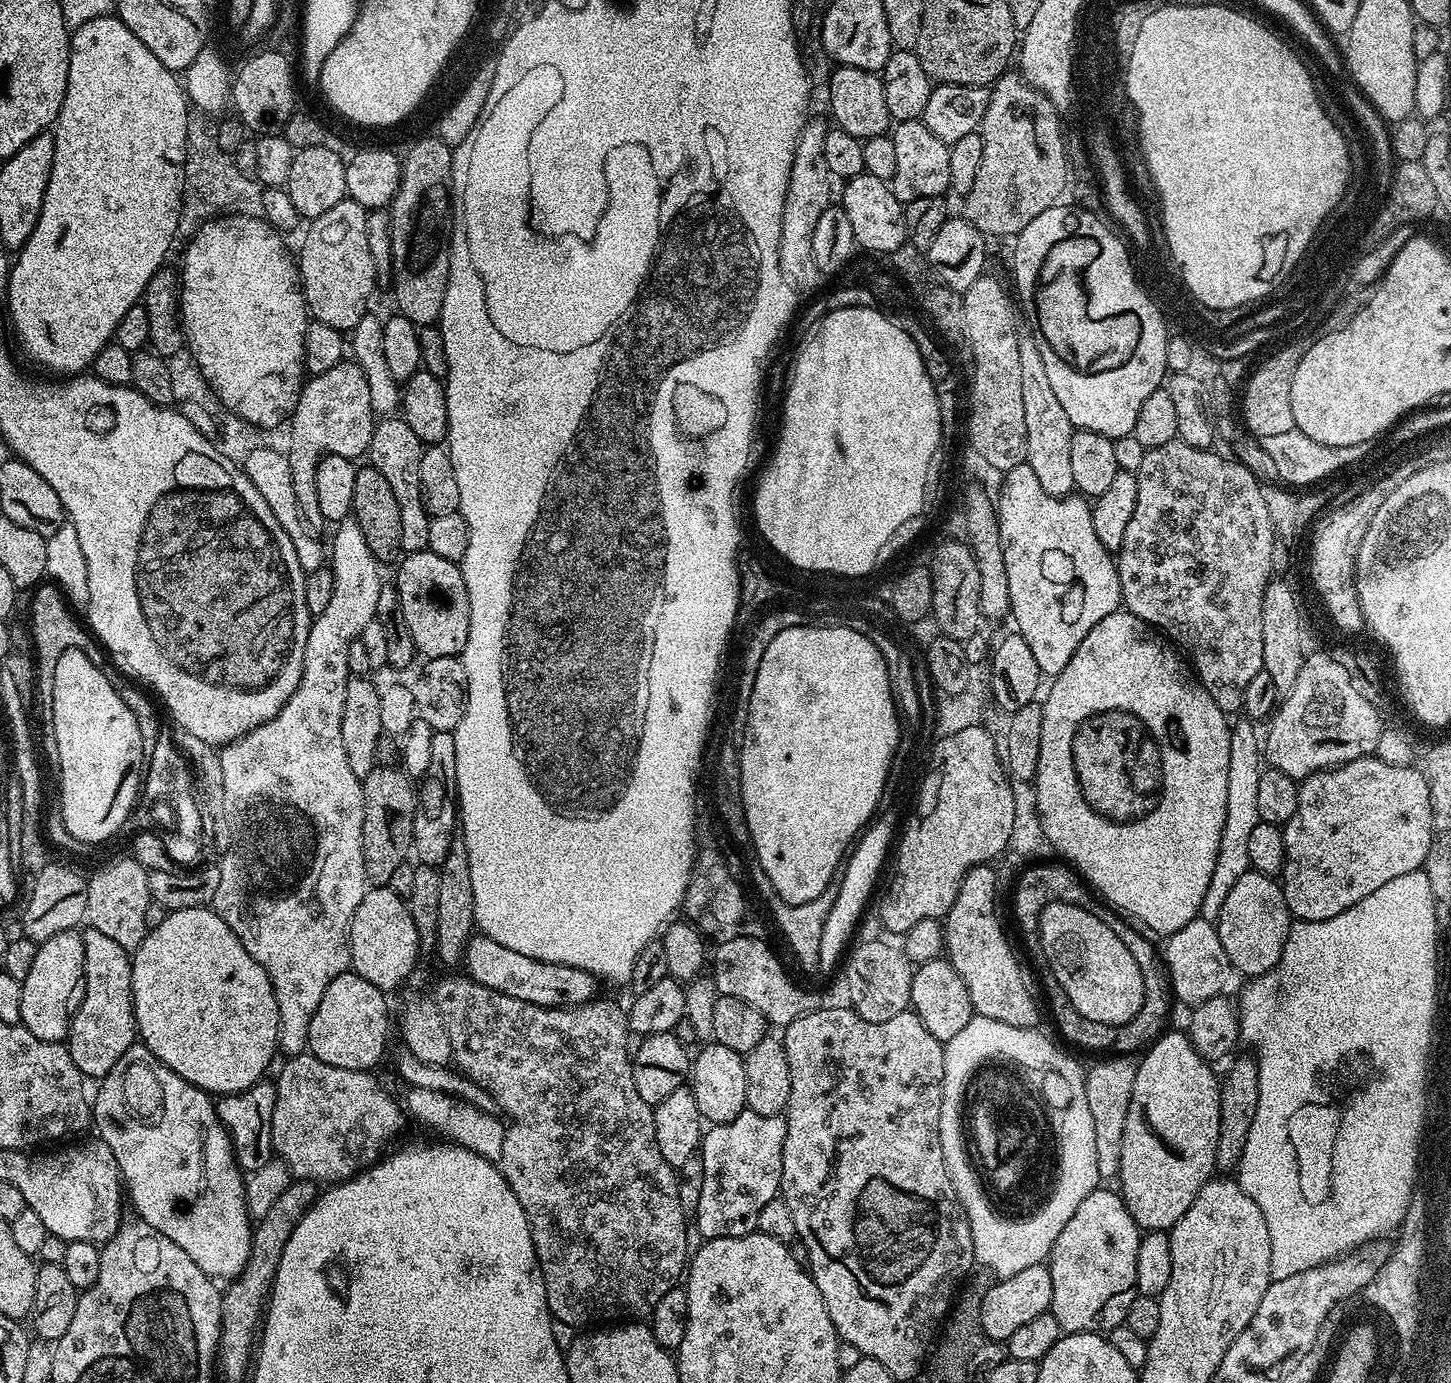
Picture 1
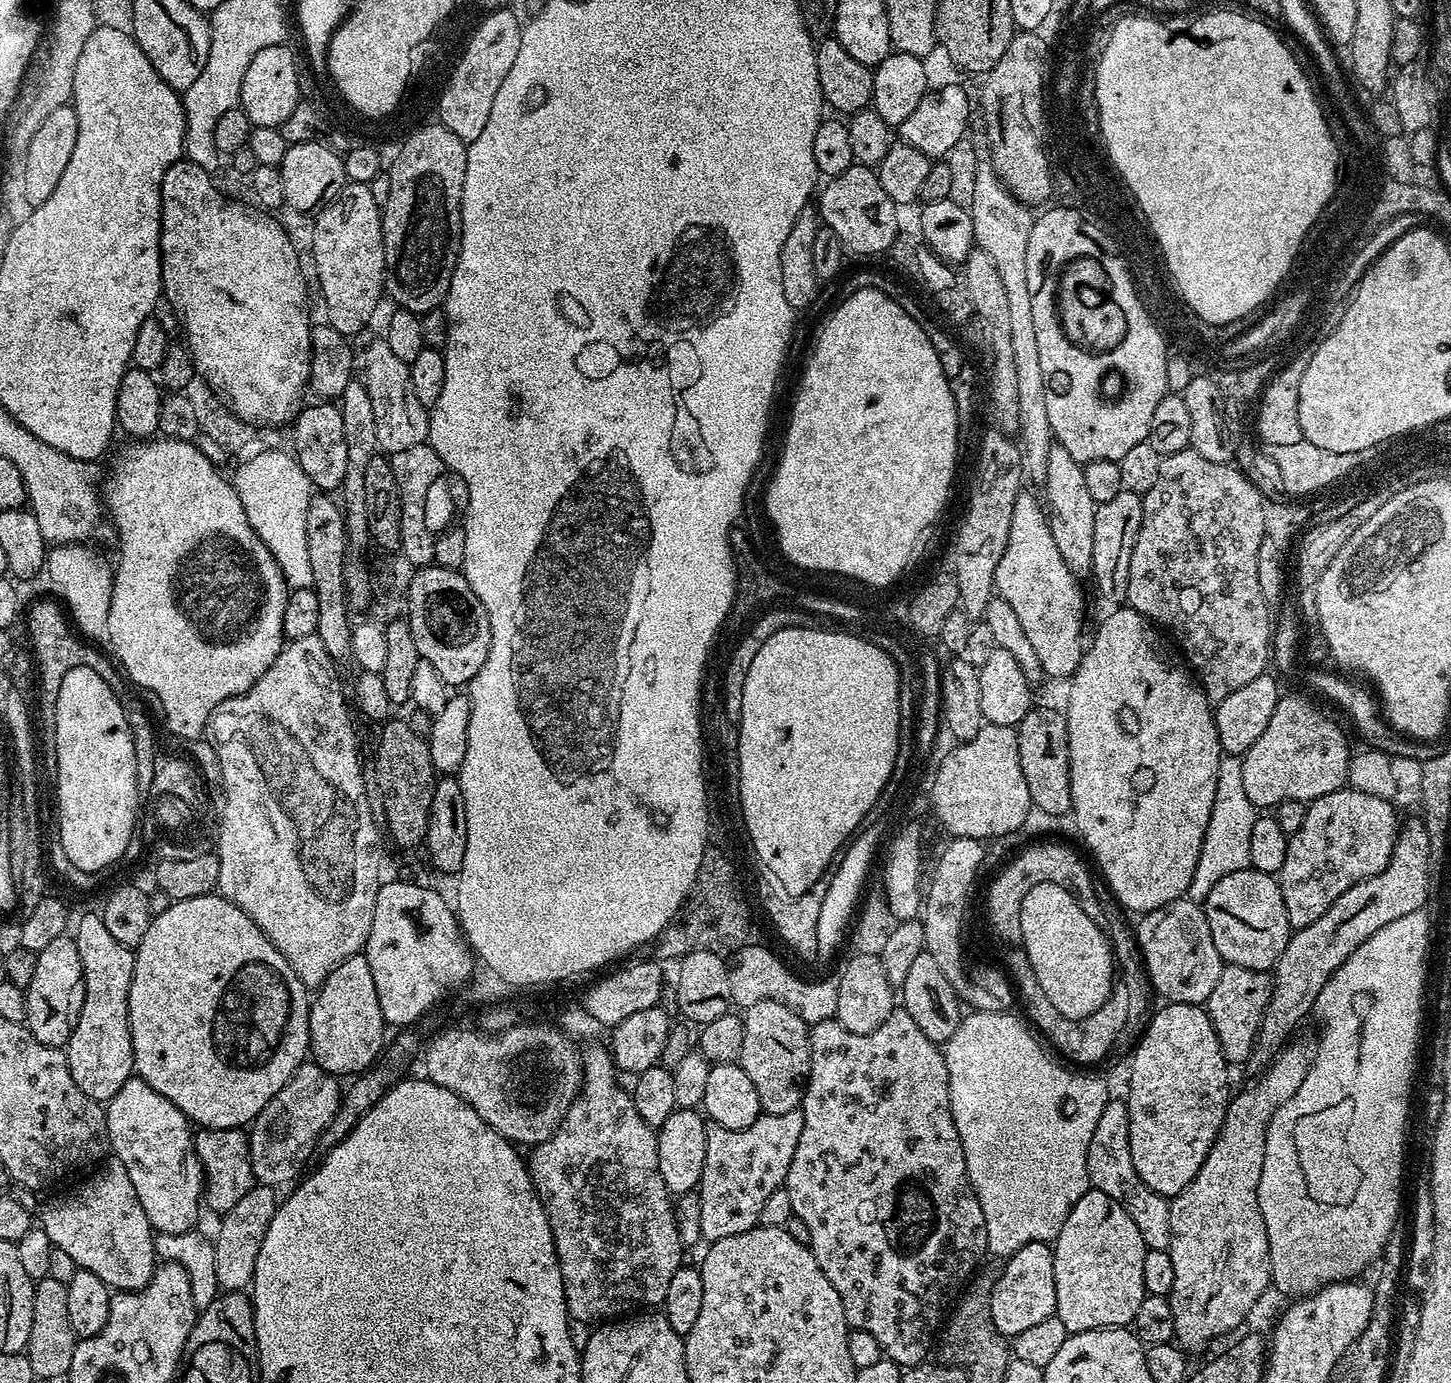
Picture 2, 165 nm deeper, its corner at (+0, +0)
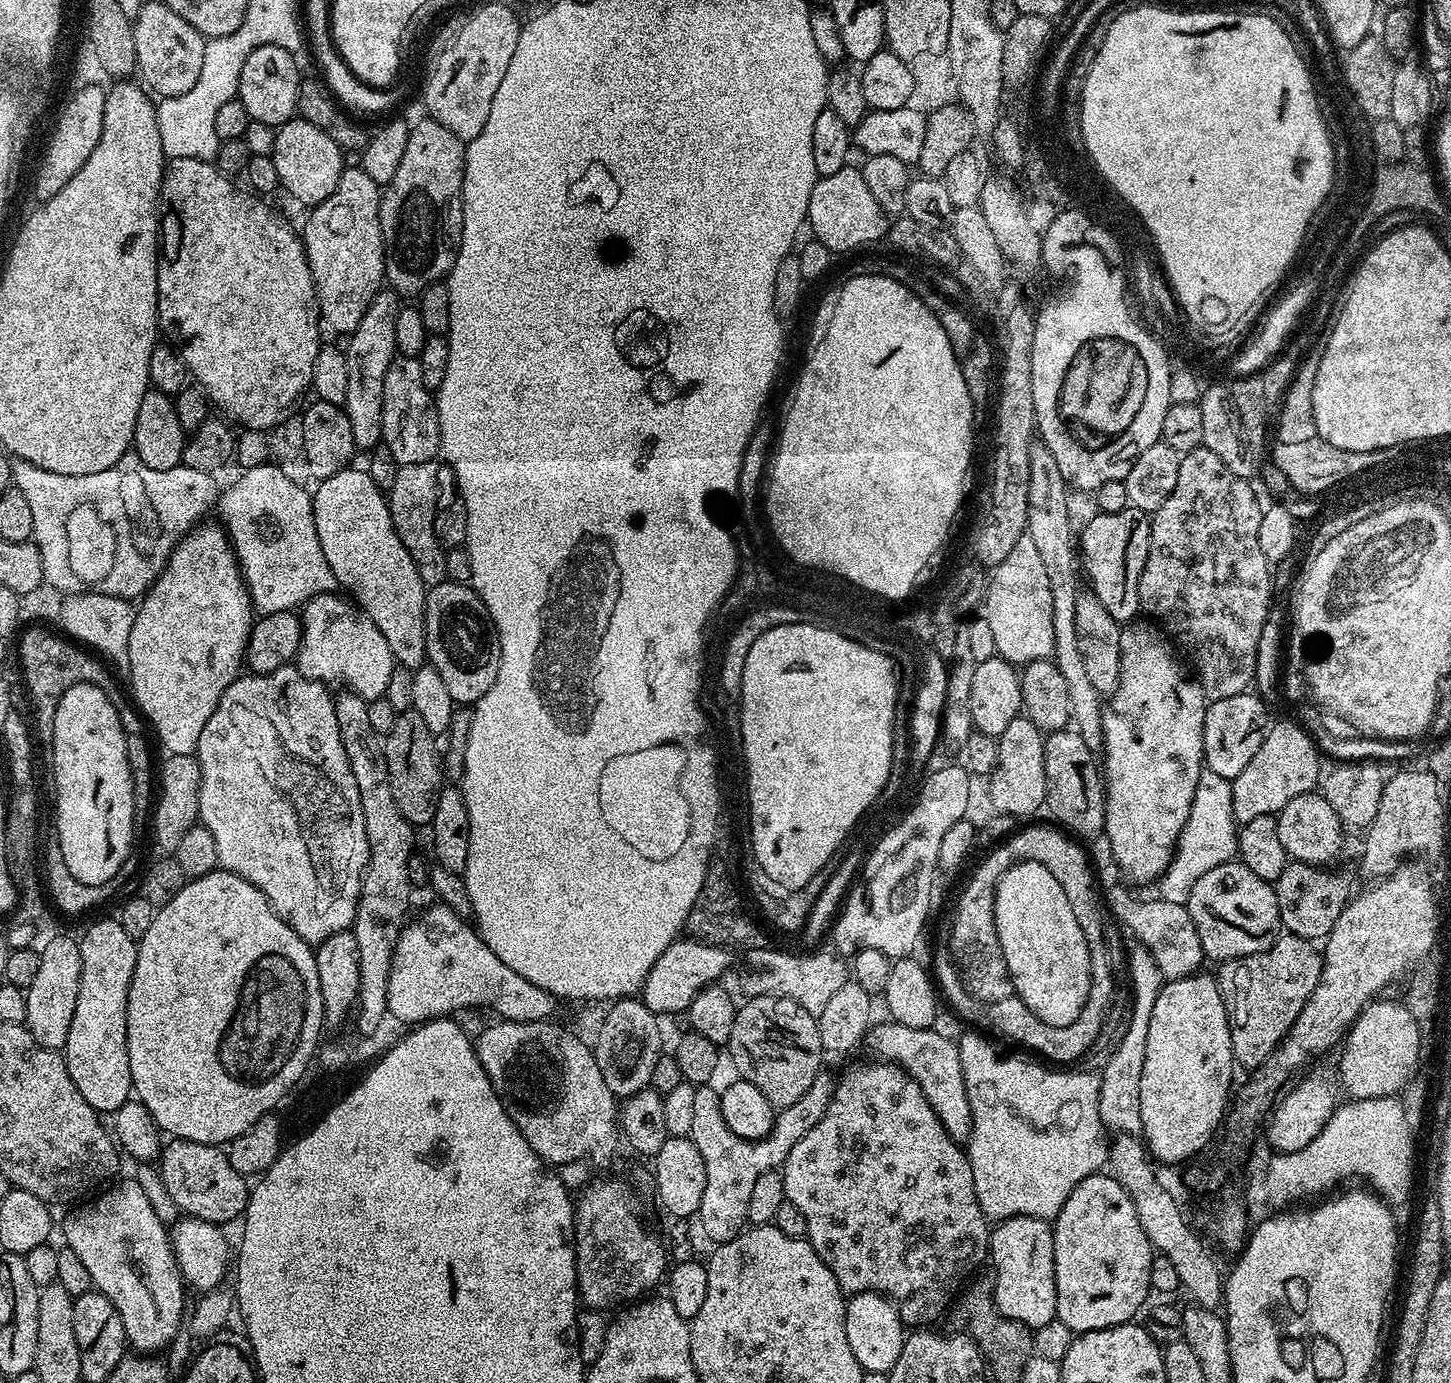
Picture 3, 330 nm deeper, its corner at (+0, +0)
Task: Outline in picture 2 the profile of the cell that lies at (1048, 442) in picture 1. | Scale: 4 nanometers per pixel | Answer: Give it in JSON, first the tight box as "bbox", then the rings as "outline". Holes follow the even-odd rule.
{"bbox":[1042,443,1096,574],"outline":[[[1052,443],[1050,454],[1046,458],[1046,474],[1042,491],[1048,495],[1046,515],[1050,534],[1054,534],[1054,546],[1058,546],[1058,554],[1066,562],[1066,566],[1077,574],[1088,574],[1092,571],[1092,555],[1094,554],[1094,514],[1096,503],[1086,490],[1084,465],[1080,464],[1058,443]]]}

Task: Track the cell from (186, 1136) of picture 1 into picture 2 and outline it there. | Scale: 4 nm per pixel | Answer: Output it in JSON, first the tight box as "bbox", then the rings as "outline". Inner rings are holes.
{"bbox":[106,1078,204,1234],"outline":[[[133,1078],[106,1102],[106,1115],[111,1155],[126,1166],[126,1174],[130,1174],[130,1182],[134,1182],[134,1194],[138,1202],[142,1202],[142,1210],[146,1210],[146,1218],[152,1223],[153,1229],[164,1234],[193,1231],[202,1209],[204,1167],[200,1165],[196,1153],[193,1125],[182,1114],[182,1110],[178,1110],[174,1102],[162,1098],[162,1094],[158,1094],[158,1090],[151,1088],[145,1080]]]}

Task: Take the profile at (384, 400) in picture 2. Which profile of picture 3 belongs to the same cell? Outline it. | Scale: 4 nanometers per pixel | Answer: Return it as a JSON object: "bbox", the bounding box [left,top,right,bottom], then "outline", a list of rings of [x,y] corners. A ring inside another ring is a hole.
{"bbox":[382,355,440,465],"outline":[[[397,355],[390,370],[386,370],[386,382],[382,382],[382,442],[390,448],[399,465],[437,459],[440,450],[440,423],[436,401],[426,382],[422,382],[422,366],[415,356]]]}

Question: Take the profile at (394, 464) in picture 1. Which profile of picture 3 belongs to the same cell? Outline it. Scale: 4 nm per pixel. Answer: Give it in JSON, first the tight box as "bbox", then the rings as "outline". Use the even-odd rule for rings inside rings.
{"bbox":[386,460,448,586],"outline":[[[436,460],[399,465],[394,484],[386,492],[394,530],[397,531],[403,546],[406,546],[406,550],[410,552],[414,565],[418,568],[418,574],[421,575],[422,582],[427,586],[441,584],[448,579],[446,551],[440,547],[434,534],[434,522],[438,515],[438,505],[441,503],[440,472],[436,466],[438,466]]]}

